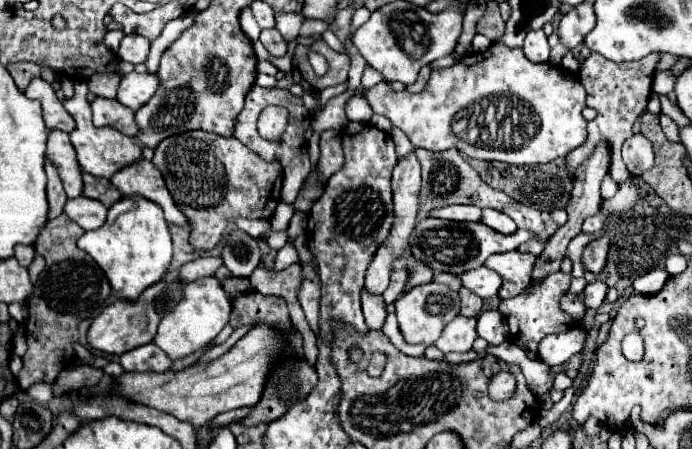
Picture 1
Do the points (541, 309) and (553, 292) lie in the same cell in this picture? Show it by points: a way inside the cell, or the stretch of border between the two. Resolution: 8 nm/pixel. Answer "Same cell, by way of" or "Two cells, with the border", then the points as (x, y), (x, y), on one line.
Same cell, by way of (543, 299)

